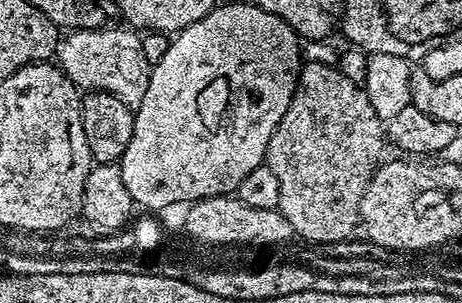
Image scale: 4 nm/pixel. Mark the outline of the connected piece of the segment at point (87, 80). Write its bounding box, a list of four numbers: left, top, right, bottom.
[56,27,151,109]

